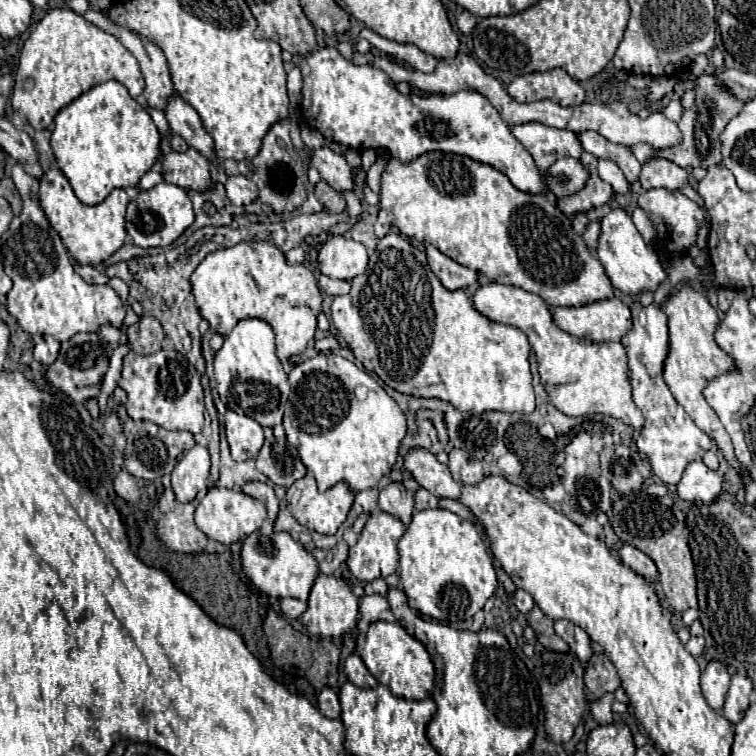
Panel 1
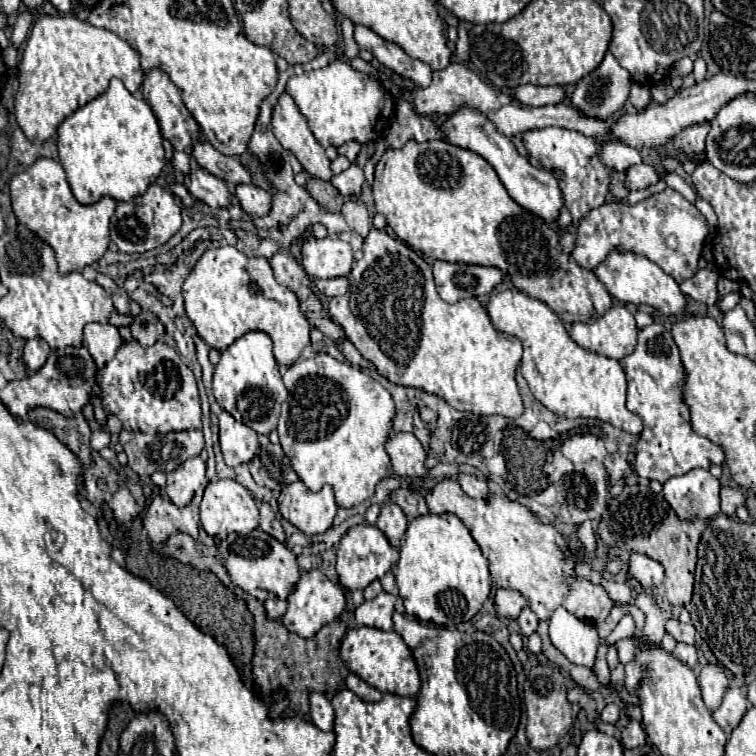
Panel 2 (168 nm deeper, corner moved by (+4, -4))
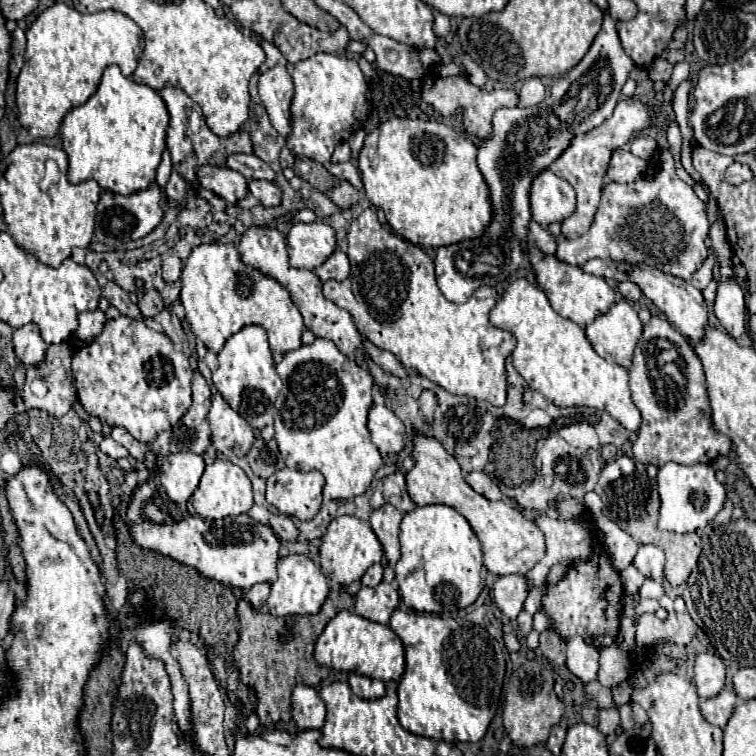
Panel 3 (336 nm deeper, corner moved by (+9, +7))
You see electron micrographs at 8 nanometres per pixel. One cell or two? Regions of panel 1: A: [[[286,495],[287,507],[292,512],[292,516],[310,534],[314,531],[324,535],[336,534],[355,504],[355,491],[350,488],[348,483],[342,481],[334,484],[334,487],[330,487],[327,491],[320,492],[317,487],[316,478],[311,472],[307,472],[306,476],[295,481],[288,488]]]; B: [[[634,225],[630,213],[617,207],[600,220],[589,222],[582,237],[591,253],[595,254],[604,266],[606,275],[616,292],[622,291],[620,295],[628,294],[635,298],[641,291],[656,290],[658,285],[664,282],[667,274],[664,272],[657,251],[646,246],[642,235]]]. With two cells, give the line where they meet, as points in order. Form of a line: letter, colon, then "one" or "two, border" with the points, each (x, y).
A: one
B: two, border (600, 220), (597, 237), (595, 253)

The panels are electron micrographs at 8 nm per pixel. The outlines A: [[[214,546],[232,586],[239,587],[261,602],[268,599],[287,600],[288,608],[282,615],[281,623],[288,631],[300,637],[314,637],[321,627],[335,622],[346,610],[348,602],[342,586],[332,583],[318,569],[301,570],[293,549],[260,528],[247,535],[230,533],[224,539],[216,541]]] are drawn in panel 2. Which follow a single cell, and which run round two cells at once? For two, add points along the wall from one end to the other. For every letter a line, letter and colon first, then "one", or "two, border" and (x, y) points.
A: two, border (303, 571), (291, 587), (287, 599)

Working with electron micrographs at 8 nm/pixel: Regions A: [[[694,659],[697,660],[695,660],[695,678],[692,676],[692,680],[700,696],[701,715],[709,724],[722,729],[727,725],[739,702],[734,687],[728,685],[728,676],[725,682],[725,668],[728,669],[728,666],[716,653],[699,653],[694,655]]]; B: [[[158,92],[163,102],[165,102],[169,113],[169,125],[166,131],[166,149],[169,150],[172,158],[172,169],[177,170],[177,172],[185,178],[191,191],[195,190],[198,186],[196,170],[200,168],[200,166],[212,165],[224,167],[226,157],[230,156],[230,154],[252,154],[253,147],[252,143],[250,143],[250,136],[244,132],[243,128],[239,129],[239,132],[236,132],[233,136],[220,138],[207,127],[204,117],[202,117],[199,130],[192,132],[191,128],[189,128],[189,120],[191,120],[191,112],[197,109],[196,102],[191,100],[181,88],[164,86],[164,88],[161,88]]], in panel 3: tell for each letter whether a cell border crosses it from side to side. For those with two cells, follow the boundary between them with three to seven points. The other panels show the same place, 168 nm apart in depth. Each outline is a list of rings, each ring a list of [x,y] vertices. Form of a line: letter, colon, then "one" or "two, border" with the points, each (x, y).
A: two, border (728, 685), (724, 686), (712, 697), (700, 699)
B: one

